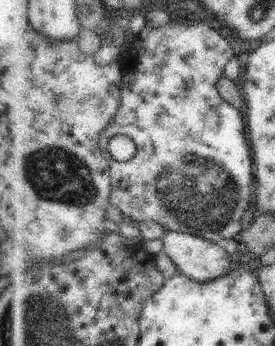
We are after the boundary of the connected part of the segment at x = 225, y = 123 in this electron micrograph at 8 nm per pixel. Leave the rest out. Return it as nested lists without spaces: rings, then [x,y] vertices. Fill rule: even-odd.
[[[180,17],[180,19],[171,18],[162,27],[146,26],[131,43],[130,50],[131,52],[127,52],[121,58],[124,73],[122,109],[116,115],[114,123],[104,131],[101,142],[104,156],[111,162],[112,167],[111,203],[122,211],[124,217],[131,218],[138,223],[146,221],[159,222],[162,226],[167,227],[169,231],[191,234],[218,244],[222,244],[223,240],[240,236],[240,233],[243,233],[247,228],[242,223],[242,219],[244,219],[248,208],[255,203],[254,177],[257,177],[257,175],[254,175],[254,153],[252,153],[252,147],[248,143],[249,131],[246,131],[246,127],[249,127],[249,125],[246,125],[242,110],[231,105],[219,89],[219,83],[225,77],[230,61],[236,56],[232,43],[220,33],[220,29],[216,30],[203,21],[192,21],[190,18]],[[116,135],[130,135],[138,145],[138,156],[131,161],[124,162],[114,159],[114,155],[110,153],[110,143]]]

